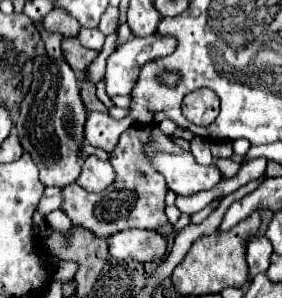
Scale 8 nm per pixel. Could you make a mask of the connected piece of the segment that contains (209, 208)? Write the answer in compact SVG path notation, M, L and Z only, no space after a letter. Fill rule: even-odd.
M216 198L214 199L209 205L207 205L204 209L202 209L201 211L193 214L191 216L191 220L190 223L192 224L199 224L200 222L202 222L205 218L207 218L207 216L218 207L220 201L222 198Z

